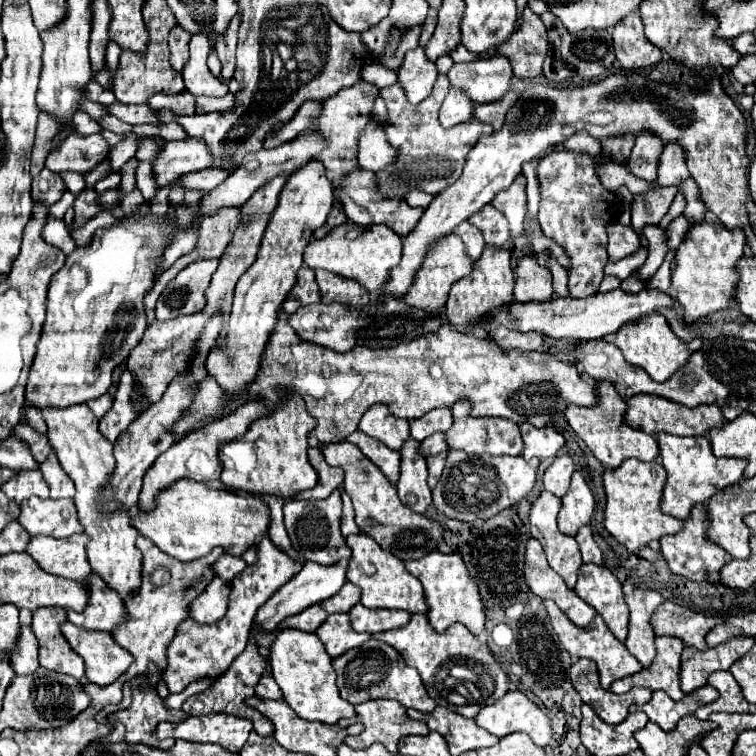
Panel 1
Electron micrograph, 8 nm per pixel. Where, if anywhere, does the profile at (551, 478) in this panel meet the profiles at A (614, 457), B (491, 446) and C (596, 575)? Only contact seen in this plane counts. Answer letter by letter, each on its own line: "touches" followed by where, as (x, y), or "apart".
A: apart
B: apart
C: apart

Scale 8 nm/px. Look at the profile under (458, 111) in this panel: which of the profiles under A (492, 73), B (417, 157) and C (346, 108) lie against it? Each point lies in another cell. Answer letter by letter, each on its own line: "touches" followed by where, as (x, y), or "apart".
A: touches (464, 93)
B: touches (440, 109)
C: apart

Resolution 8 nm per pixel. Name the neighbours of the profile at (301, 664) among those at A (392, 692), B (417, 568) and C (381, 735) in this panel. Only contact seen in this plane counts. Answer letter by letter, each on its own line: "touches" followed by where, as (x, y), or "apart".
A: touches (338, 687)
B: apart
C: touches (348, 717)

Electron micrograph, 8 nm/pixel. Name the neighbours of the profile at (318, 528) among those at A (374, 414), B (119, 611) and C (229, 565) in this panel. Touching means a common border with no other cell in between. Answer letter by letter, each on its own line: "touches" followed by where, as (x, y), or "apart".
A: apart
B: apart
C: apart

